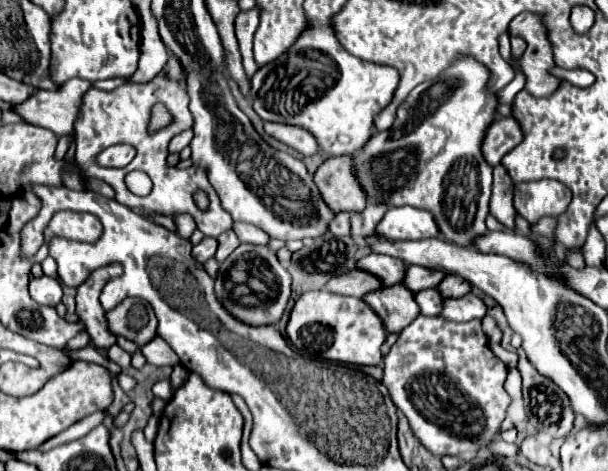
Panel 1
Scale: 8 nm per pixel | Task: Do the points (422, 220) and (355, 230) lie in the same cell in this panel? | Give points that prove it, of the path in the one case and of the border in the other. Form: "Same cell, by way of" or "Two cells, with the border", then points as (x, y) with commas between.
Two cells, with the border (375, 234), (376, 225), (382, 220), (382, 217), (384, 217), (389, 208)

